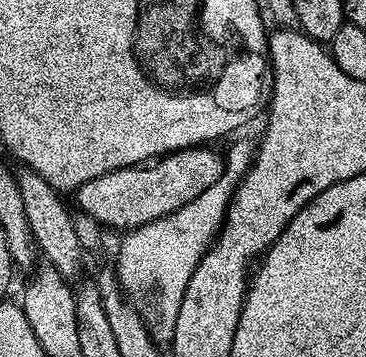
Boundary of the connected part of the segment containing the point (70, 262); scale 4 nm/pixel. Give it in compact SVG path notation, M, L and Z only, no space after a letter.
M27 168L21 169L21 171L16 174L16 179L18 180L18 188L22 192L22 204L26 208L26 220L30 224L30 232L35 247L42 254L45 254L47 265L53 266L62 277L69 280L79 279L81 277L81 275L79 276L80 268L83 258L86 258L86 251L78 242L73 222L73 211L68 211L64 207L64 202L60 199L63 197L46 179Z

